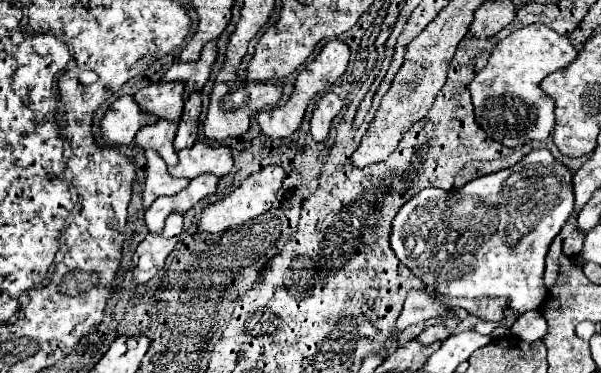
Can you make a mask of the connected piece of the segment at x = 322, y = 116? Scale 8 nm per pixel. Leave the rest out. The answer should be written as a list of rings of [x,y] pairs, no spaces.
[[[327,92],[321,102],[317,104],[313,118],[311,118],[311,136],[317,138],[315,142],[325,142],[325,138],[329,136],[329,128],[333,118],[339,114],[341,110],[341,98],[333,92]]]

